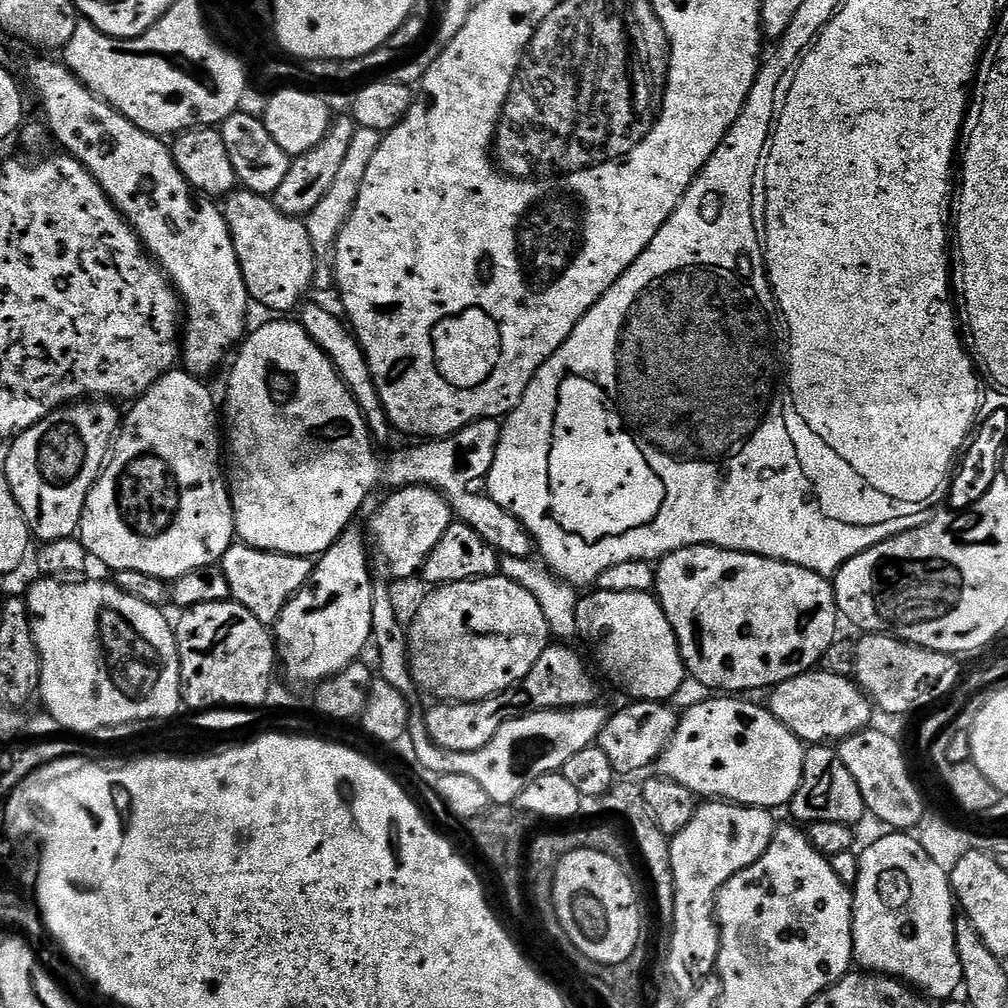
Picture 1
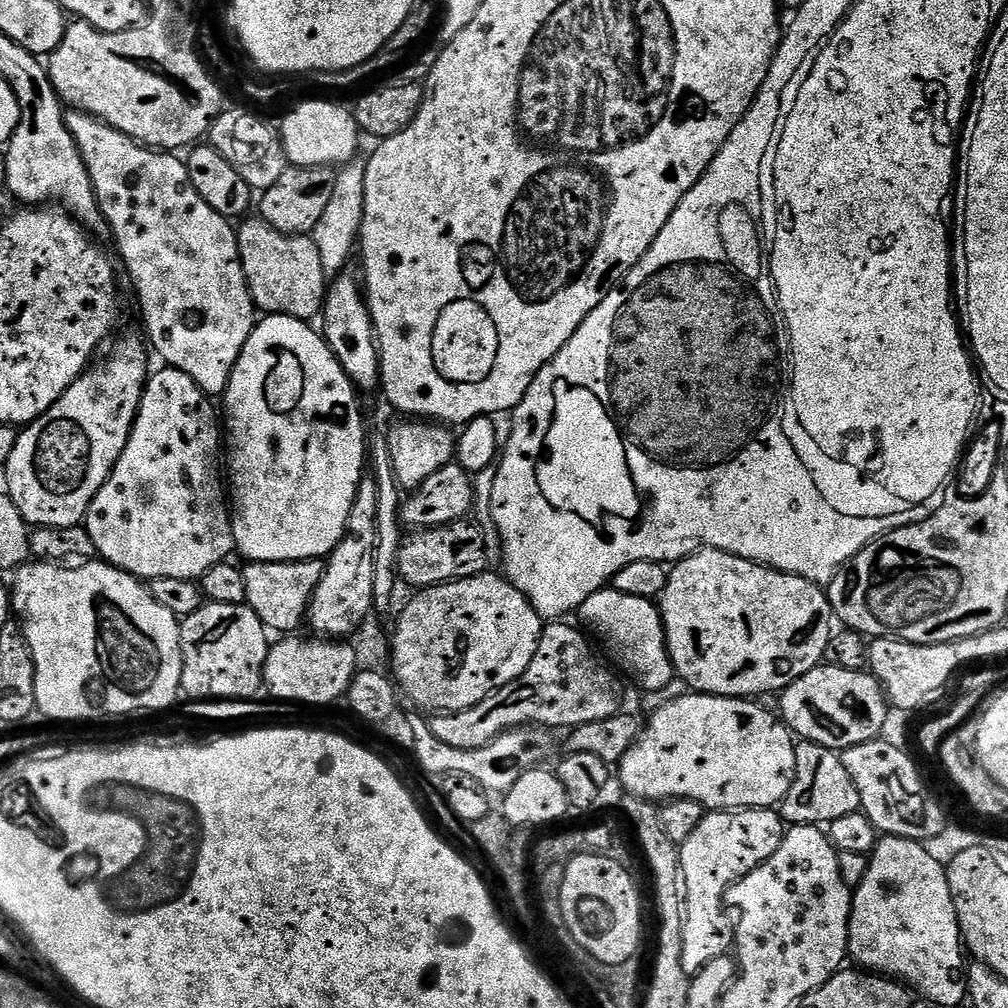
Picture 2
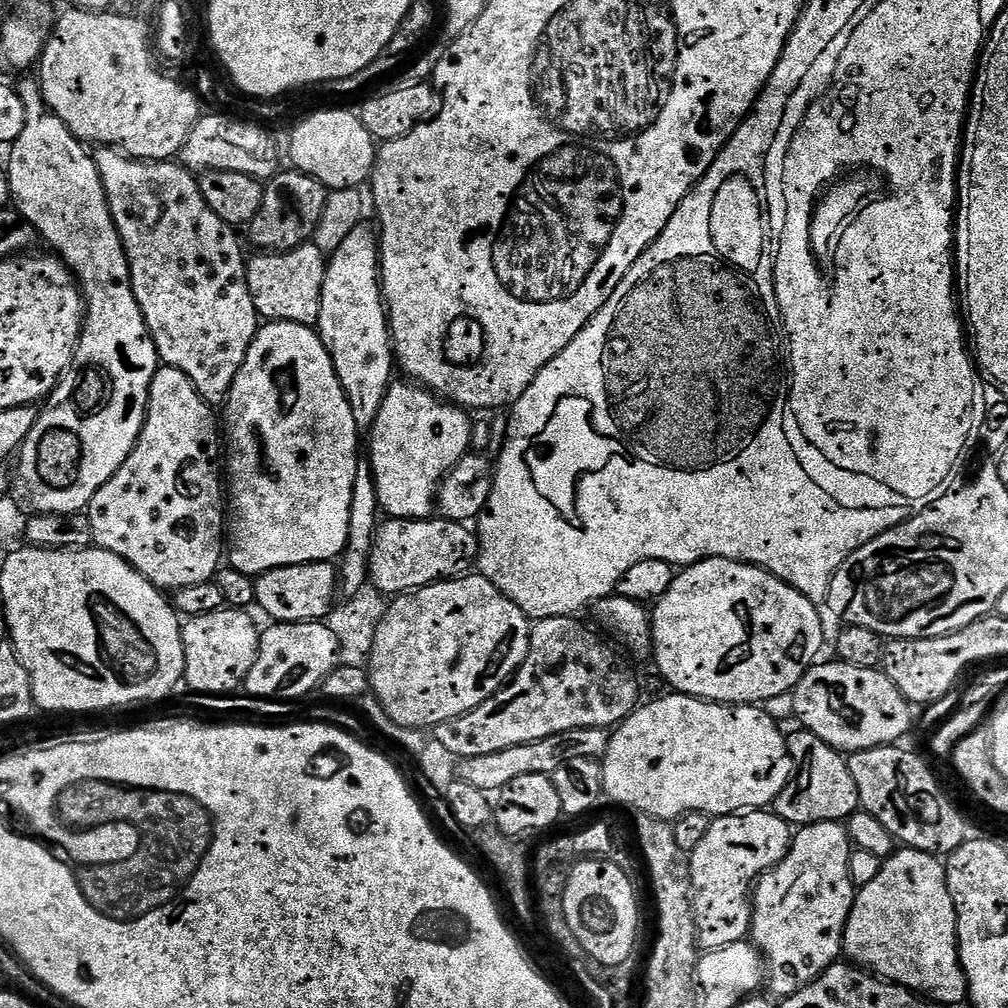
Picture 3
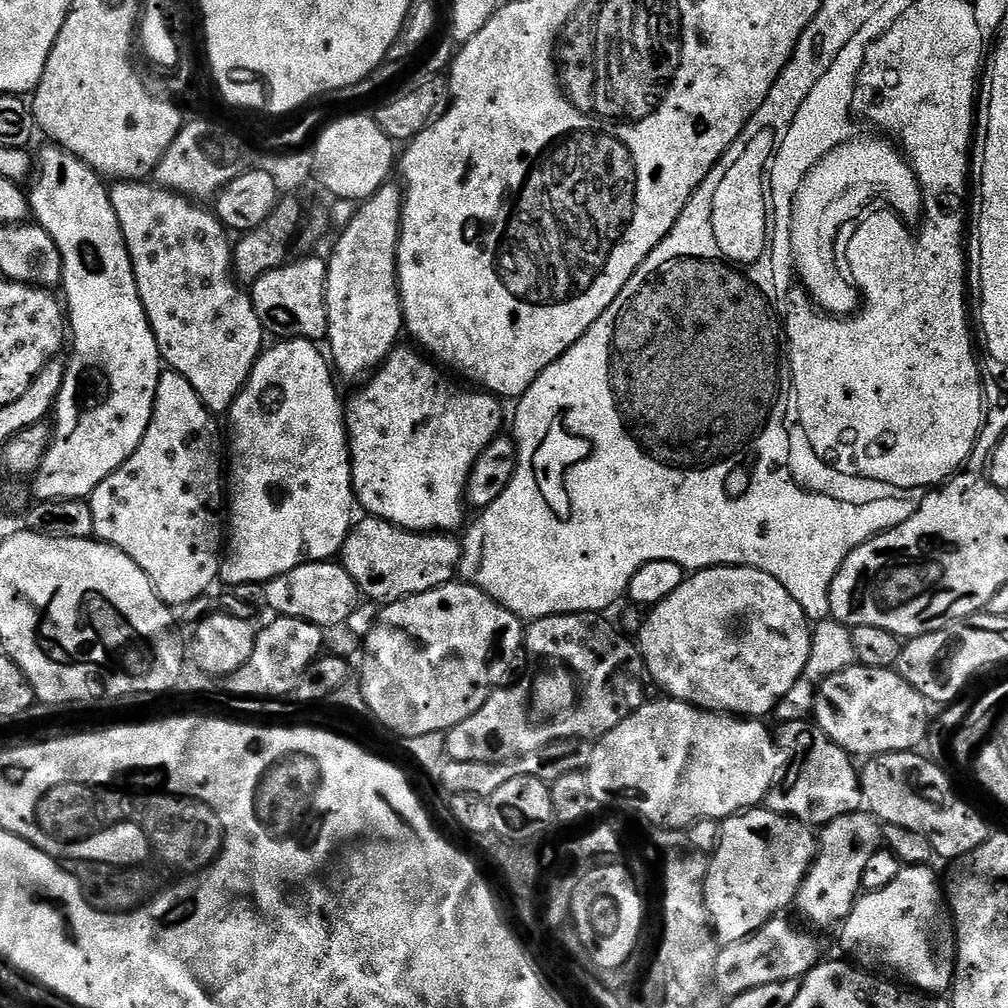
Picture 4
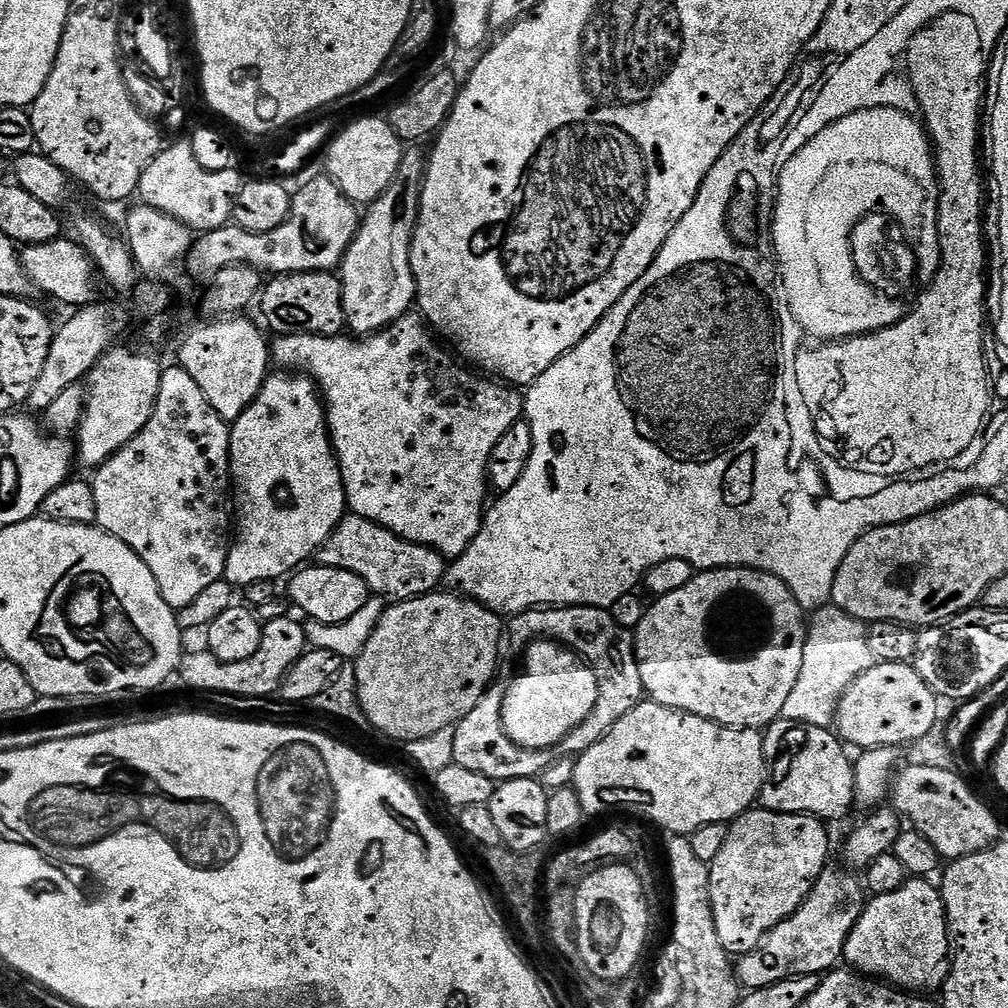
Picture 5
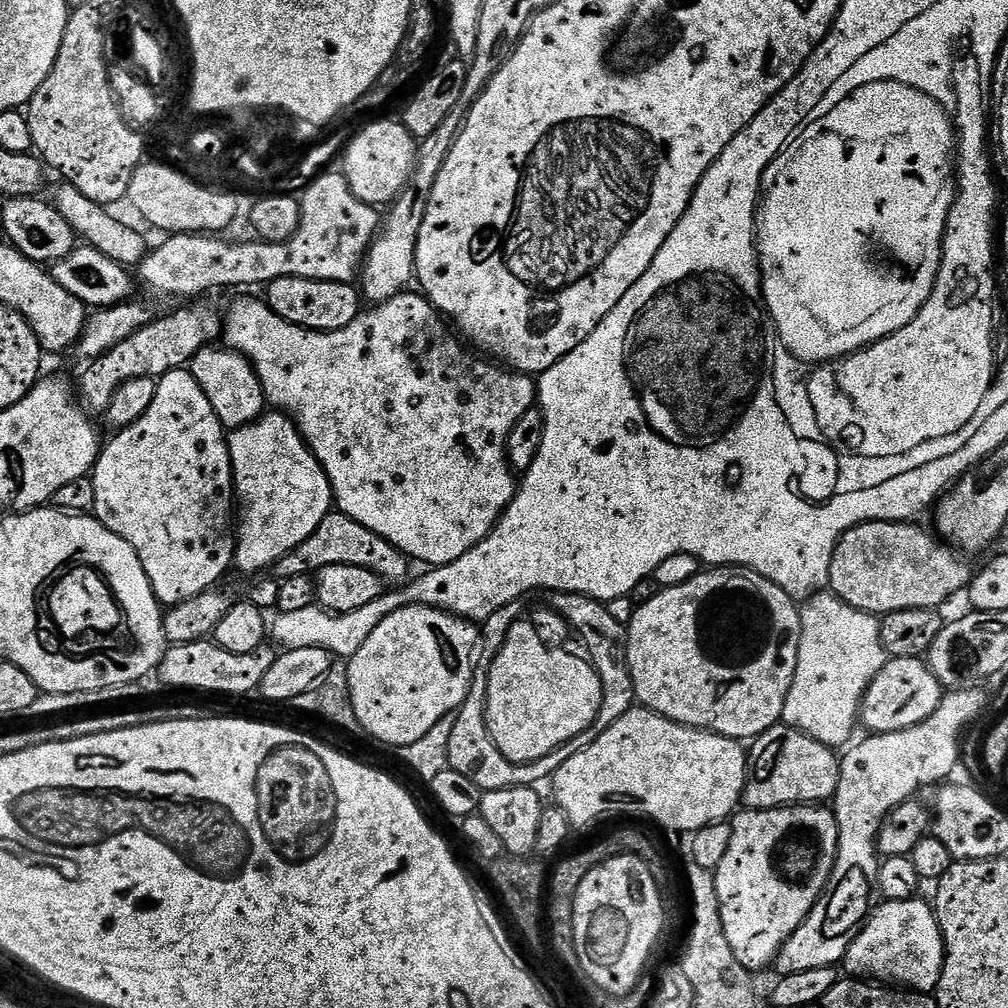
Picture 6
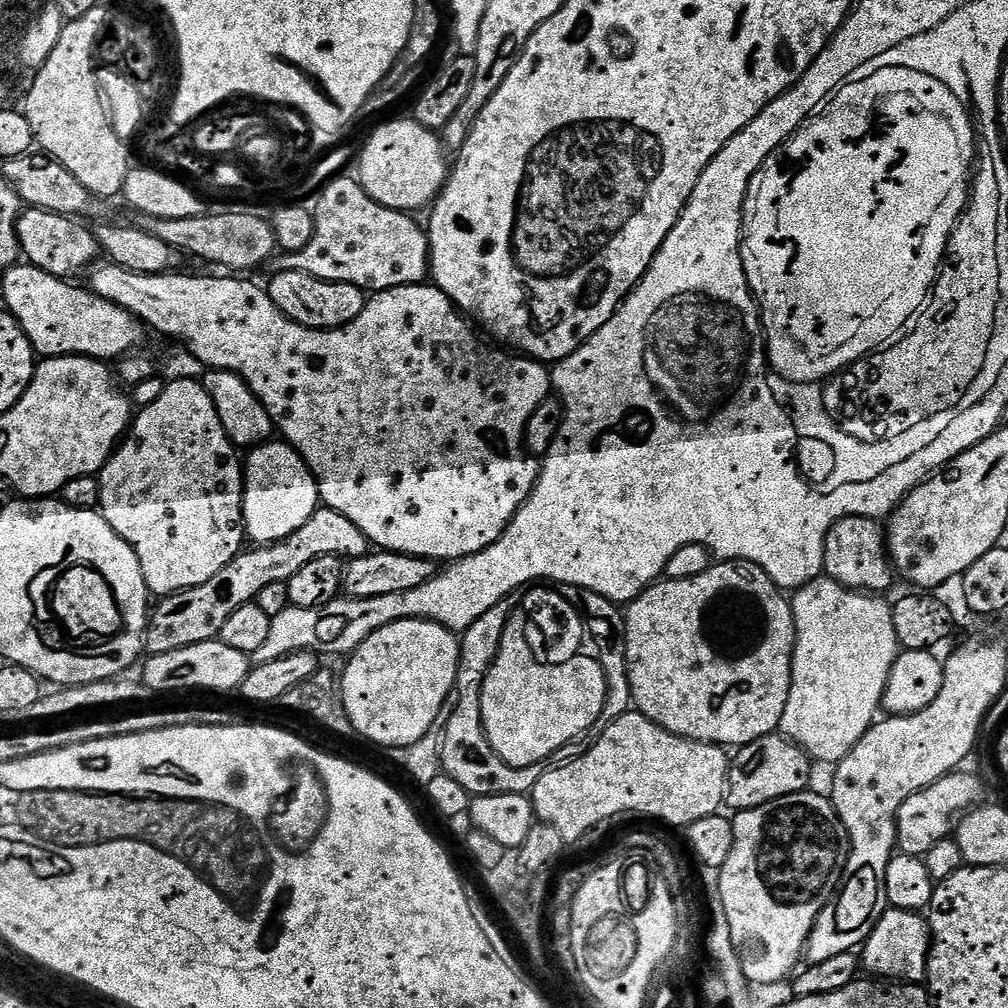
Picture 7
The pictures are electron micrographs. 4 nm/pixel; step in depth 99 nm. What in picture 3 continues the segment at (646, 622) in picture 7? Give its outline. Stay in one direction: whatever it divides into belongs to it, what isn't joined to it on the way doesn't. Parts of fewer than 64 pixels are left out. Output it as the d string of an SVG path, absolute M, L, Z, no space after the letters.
M710 558L700 560L697 564L689 564L683 570L677 571L672 577L670 590L662 594L660 600L655 601L652 612L652 644L648 641L648 608L636 600L622 598L619 594L607 596L605 600L597 600L594 605L596 620L617 640L615 643L621 649L629 648L636 656L644 656L651 650L656 655L656 668L664 675L664 680L669 684L673 693L682 696L693 696L699 700L711 700L714 704L751 704L763 705L763 700L776 700L779 696L787 697L795 689L796 683L808 673L808 669L817 663L820 651L824 648L824 620L820 617L821 609L809 597L803 596L798 590L791 587L784 580L780 580L773 573L764 568L757 568L755 564L745 564L739 560L723 560Z

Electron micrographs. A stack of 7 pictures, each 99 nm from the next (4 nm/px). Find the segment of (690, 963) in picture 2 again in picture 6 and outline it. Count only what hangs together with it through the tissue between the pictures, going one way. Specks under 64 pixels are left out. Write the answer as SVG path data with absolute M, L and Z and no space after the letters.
M793 804L786 808L757 808L755 810L740 810L731 817L732 833L730 834L730 847L726 850L726 858L716 868L716 889L718 890L718 902L722 910L722 930L726 930L726 942L730 942L730 950L734 950L734 958L742 962L742 966L753 974L759 974L764 967L771 965L775 961L776 955L780 953L780 948L802 926L802 922L810 914L810 910L818 902L818 898L824 892L824 887L828 884L830 874L836 865L836 855L838 854L838 822L835 811L828 806L813 806L811 804Z

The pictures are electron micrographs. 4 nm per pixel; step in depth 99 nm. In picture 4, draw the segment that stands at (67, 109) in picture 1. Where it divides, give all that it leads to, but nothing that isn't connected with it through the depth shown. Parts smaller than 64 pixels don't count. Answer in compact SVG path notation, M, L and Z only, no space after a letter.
M144 178L122 180L113 183L110 191L112 193L114 214L118 214L118 226L122 226L122 234L126 238L126 246L134 266L134 278L138 282L138 294L142 298L142 306L146 310L148 321L154 330L154 338L158 342L160 359L171 371L182 374L182 378L186 378L186 382L190 382L190 386L194 386L198 398L202 398L202 402L208 407L209 412L213 414L227 413L233 402L238 398L238 394L244 388L245 382L250 378L252 368L256 365L256 359L259 358L262 349L265 347L266 341L264 339L266 339L266 333L264 327L254 310L251 295L245 291L241 281L234 275L232 267L234 244L231 239L228 241L230 232L229 229L225 228L224 223L220 221L220 217L216 215L215 211L208 209L207 212L204 206L201 206L195 199L189 198L179 190L173 190L171 187L159 182L148 183L152 182Z

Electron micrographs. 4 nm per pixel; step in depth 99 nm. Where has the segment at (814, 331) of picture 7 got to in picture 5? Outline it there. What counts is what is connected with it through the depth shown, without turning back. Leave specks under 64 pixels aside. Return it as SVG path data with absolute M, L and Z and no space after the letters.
M860 112L860 116L851 116L849 120L829 128L792 160L792 164L788 164L778 191L780 206L774 215L775 237L771 249L780 254L792 307L796 316L805 320L804 324L811 322L813 328L825 329L831 338L844 336L844 332L880 328L880 324L888 324L888 320L896 320L896 316L900 316L900 308L896 308L896 304L888 304L888 300L880 300L876 292L868 292L864 284L856 284L856 276L852 276L852 268L848 268L847 238L852 220L856 220L861 211L875 205L884 204L904 224L910 240L907 246L917 263L921 282L931 283L936 276L940 268L940 235L937 228L940 182L934 149L925 132L923 123L912 112Z

